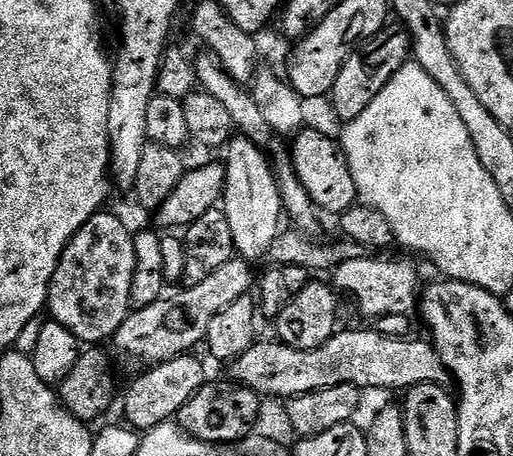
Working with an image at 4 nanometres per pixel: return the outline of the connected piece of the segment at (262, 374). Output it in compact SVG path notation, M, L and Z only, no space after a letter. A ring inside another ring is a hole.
M354 329L352 331L339 330L335 332L327 342L319 349L296 350L281 341L258 341L248 349L247 353L240 358L233 360L231 378L244 387L252 389L259 396L284 397L291 399L308 392L316 392L324 388L332 388L340 384L352 384L362 391L368 389L384 389L386 391L405 392L407 387L416 385L440 385L446 387L451 382L450 371L444 365L440 353L435 349L433 343L425 338L414 339L393 339L379 333L376 329L364 331Z

